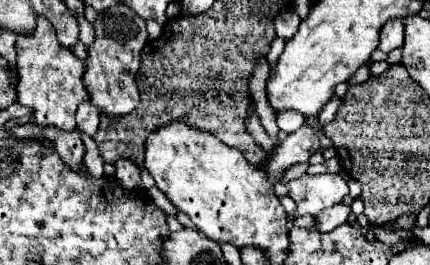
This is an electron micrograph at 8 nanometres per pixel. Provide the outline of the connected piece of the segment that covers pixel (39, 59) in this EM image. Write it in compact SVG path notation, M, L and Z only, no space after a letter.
M38 20L32 36L18 36L16 52L18 52L16 102L32 108L32 120L40 128L54 126L56 130L64 130L64 132L76 130L74 114L78 106L84 100L88 100L84 86L86 66L74 56L72 50L62 48L58 44L56 32L46 24L46 20Z

